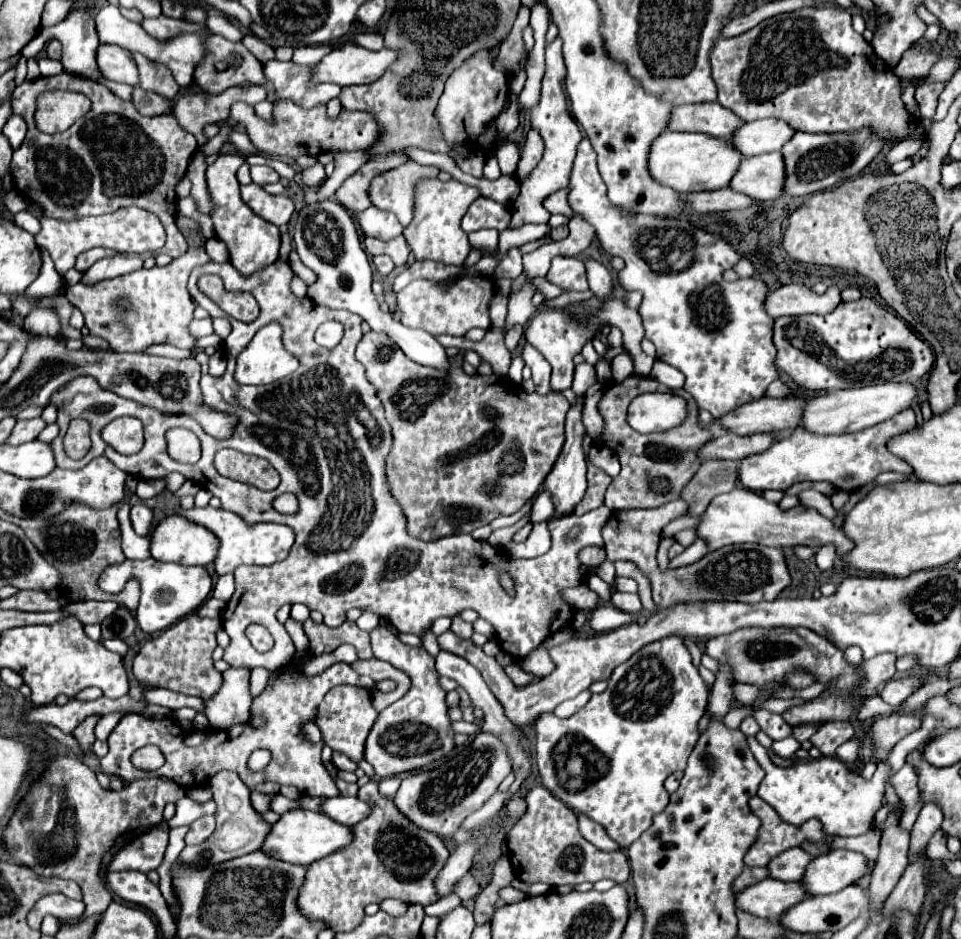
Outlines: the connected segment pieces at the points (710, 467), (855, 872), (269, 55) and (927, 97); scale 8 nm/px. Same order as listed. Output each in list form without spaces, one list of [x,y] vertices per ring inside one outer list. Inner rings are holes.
[[[717,459],[717,461],[701,463],[695,477],[681,493],[681,499],[689,505],[687,515],[699,517],[699,513],[707,509],[711,499],[715,495],[731,491],[735,487],[735,481],[737,481],[737,461]]]
[[[835,849],[827,855],[815,857],[811,865],[807,865],[799,883],[803,885],[803,889],[807,889],[809,897],[829,895],[855,883],[865,873],[867,859],[861,853]]]
[[[247,33],[247,35],[243,35],[243,45],[263,63],[263,61],[269,61],[269,59],[273,59],[275,57],[275,51],[273,51],[273,47],[271,45],[267,45],[265,41],[261,41],[259,37],[255,37],[255,35],[251,35],[251,33]]]
[[[923,83],[915,91],[915,101],[919,103],[919,113],[925,119],[933,119],[933,113],[937,109],[937,97],[943,91],[945,83]]]

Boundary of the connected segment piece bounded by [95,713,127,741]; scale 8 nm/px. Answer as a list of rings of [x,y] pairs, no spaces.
[[[109,713],[109,715],[103,715],[99,717],[97,725],[95,725],[95,737],[99,741],[107,741],[107,737],[111,735],[111,731],[115,729],[115,725],[125,717],[127,713]]]

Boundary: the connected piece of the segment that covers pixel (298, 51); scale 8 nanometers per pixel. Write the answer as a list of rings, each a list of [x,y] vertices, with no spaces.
[[[301,45],[295,47],[293,59],[297,65],[315,65],[319,59],[323,59],[331,51],[331,45]]]

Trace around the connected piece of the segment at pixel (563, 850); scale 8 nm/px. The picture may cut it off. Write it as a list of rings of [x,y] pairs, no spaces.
[[[533,787],[525,801],[527,813],[509,829],[505,839],[515,877],[525,883],[547,883],[551,887],[577,885],[585,881],[595,883],[599,879],[613,879],[615,883],[627,881],[631,869],[625,853],[603,853],[585,841],[579,835],[575,813],[553,793],[545,787]]]

